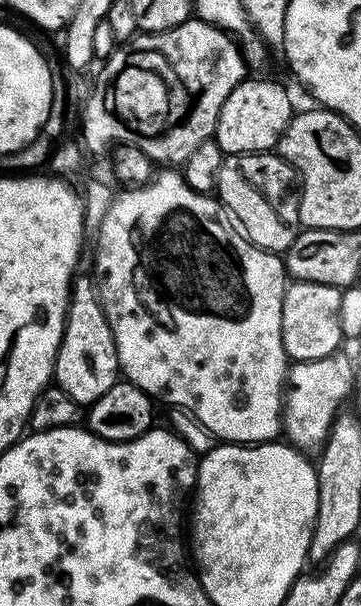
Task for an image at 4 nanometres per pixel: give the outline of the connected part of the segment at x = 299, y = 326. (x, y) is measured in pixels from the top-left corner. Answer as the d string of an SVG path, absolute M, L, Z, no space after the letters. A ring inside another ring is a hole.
M293 280L282 299L282 343L293 362L326 359L341 348L340 308L342 292L333 285Z

